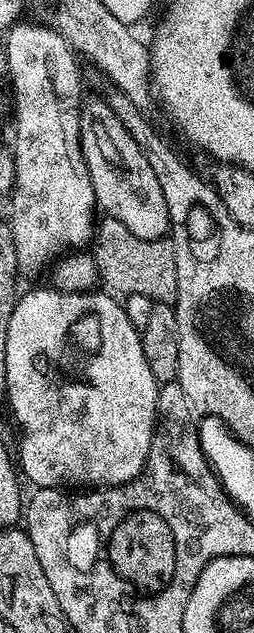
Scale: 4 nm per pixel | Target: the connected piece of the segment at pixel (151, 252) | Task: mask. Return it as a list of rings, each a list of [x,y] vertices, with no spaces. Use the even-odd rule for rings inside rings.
[[[104,216],[95,230],[93,256],[99,280],[112,294],[124,298],[145,295],[154,303],[173,303],[177,299],[177,259],[173,243],[167,237],[137,239],[137,235],[133,235],[125,223]]]

